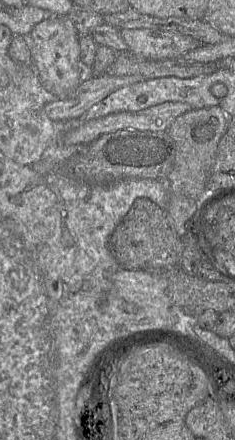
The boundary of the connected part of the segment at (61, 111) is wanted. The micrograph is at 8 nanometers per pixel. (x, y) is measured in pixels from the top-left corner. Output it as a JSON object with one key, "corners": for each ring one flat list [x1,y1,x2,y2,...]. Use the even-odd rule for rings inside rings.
{"corners":[[102,74,85,78,68,98,55,99,44,106,46,115,55,122,80,118,88,109,103,101,112,92,145,80,141,75,109,76]]}

